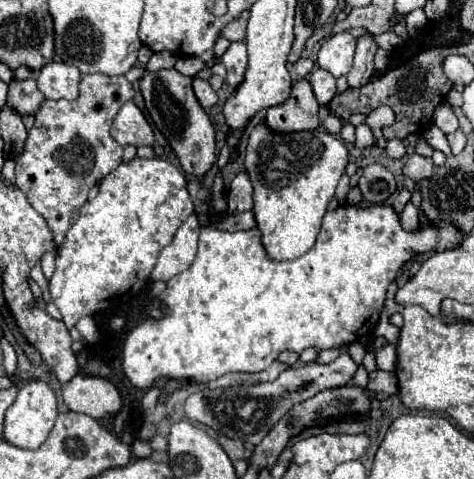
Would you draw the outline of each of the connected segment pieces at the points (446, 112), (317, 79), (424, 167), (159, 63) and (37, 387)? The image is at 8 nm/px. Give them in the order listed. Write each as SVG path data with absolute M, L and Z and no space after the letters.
M444 101L444 103L440 103L436 107L436 111L434 111L434 125L438 129L442 129L444 133L452 133L452 131L458 129L458 119L452 113L452 107L450 107L448 101Z
M318 65L310 73L310 85L320 105L328 105L336 95L336 79L328 71L320 69Z
M418 153L410 155L410 157L406 159L406 163L404 163L404 175L408 175L408 177L414 179L414 181L432 177L434 169L436 169L434 161L432 161L430 157L422 157L422 155L418 155Z
M160 51L160 53L154 53L152 59L148 61L146 69L148 71L160 71L160 69L170 69L174 67L176 63L176 57L170 53L170 51Z
M30 381L18 391L14 405L6 411L4 439L20 449L38 449L48 439L56 417L58 417L58 401L54 389L44 381Z

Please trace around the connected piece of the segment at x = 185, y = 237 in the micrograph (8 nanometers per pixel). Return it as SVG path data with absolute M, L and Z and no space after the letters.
M190 215L176 231L172 243L160 251L150 281L168 281L174 275L182 273L184 269L188 269L196 257L198 235L200 235L198 219L196 215Z

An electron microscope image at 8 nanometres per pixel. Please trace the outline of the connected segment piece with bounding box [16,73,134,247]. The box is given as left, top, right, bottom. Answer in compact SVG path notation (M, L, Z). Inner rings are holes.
M82 75L78 99L48 99L34 115L36 123L28 133L24 153L16 161L16 187L26 195L28 203L44 215L56 247L64 243L68 227L76 223L80 207L88 201L88 191L96 187L98 179L122 163L122 147L110 137L108 129L118 109L132 97L134 89L124 75Z

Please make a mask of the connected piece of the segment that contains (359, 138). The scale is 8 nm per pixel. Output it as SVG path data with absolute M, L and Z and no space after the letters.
M368 125L356 127L356 147L370 147L374 143L376 141L374 141L374 135L372 135L372 131L370 131Z

